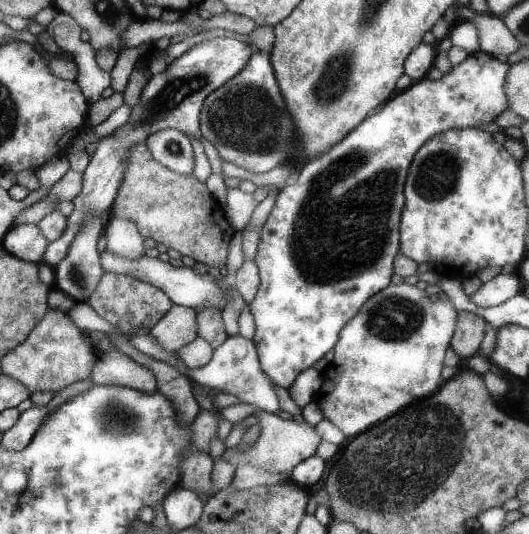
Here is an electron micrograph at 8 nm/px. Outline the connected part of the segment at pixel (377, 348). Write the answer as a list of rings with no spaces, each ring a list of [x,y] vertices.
[[[390,283],[384,290],[373,294],[361,306],[360,313],[341,330],[340,341],[333,350],[333,361],[324,370],[321,388],[315,398],[323,410],[324,420],[335,424],[348,441],[400,413],[413,398],[425,399],[436,393],[443,382],[443,358],[451,348],[457,320],[459,316],[450,298],[447,301],[433,300],[427,296],[426,290],[419,290],[415,285]]]

